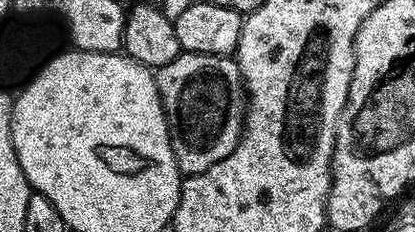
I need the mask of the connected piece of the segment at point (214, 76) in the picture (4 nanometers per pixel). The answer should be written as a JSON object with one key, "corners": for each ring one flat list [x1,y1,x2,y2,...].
{"corners":[[183,52,171,60,171,64,156,67,157,91,161,97,161,107,169,125,169,139,177,167,182,175,198,174,211,164,219,164,235,148,241,138,241,131,245,120,247,95,243,89,241,69,236,57,228,54,191,54]]}

